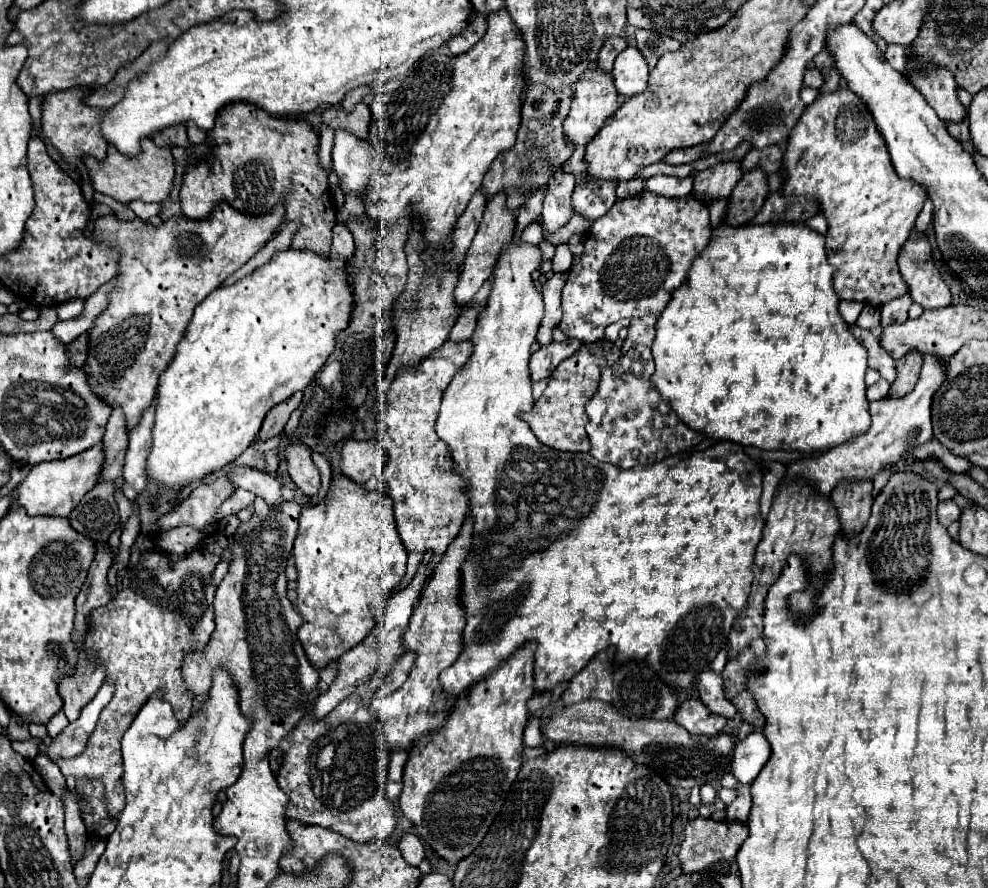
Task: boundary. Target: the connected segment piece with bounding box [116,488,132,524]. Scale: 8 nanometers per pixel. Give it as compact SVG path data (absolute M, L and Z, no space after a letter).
M120 488L116 490L116 502L118 502L118 508L120 508L120 522L124 524L132 514L132 502L122 494Z

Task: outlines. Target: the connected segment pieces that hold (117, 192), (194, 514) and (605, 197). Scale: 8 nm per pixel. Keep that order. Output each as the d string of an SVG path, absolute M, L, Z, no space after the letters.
M150 138L142 142L142 154L138 154L138 158L126 158L124 154L118 154L118 150L108 146L108 156L102 162L98 162L96 158L86 158L84 164L92 176L94 190L112 196L118 202L130 202L136 198L144 202L164 202L174 180L174 160L170 148L160 148Z
M220 476L214 484L200 484L194 488L190 498L178 506L178 510L166 514L158 520L158 530L170 530L172 526L190 524L194 528L206 528L220 504L232 496L234 486L226 476Z
M590 180L588 184L578 184L572 194L574 214L588 220L604 216L616 202L616 184Z

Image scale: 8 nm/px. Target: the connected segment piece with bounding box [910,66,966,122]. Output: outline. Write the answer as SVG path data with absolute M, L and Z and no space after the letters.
M930 66L930 72L912 72L910 82L920 90L926 102L944 122L964 122L966 108L958 100L958 86L950 70Z

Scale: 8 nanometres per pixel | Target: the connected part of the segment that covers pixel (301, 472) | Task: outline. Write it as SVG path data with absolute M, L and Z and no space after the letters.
M288 444L284 454L286 454L288 474L296 482L296 486L310 498L314 494L318 494L320 472L318 472L316 464L312 462L312 450L304 444Z

